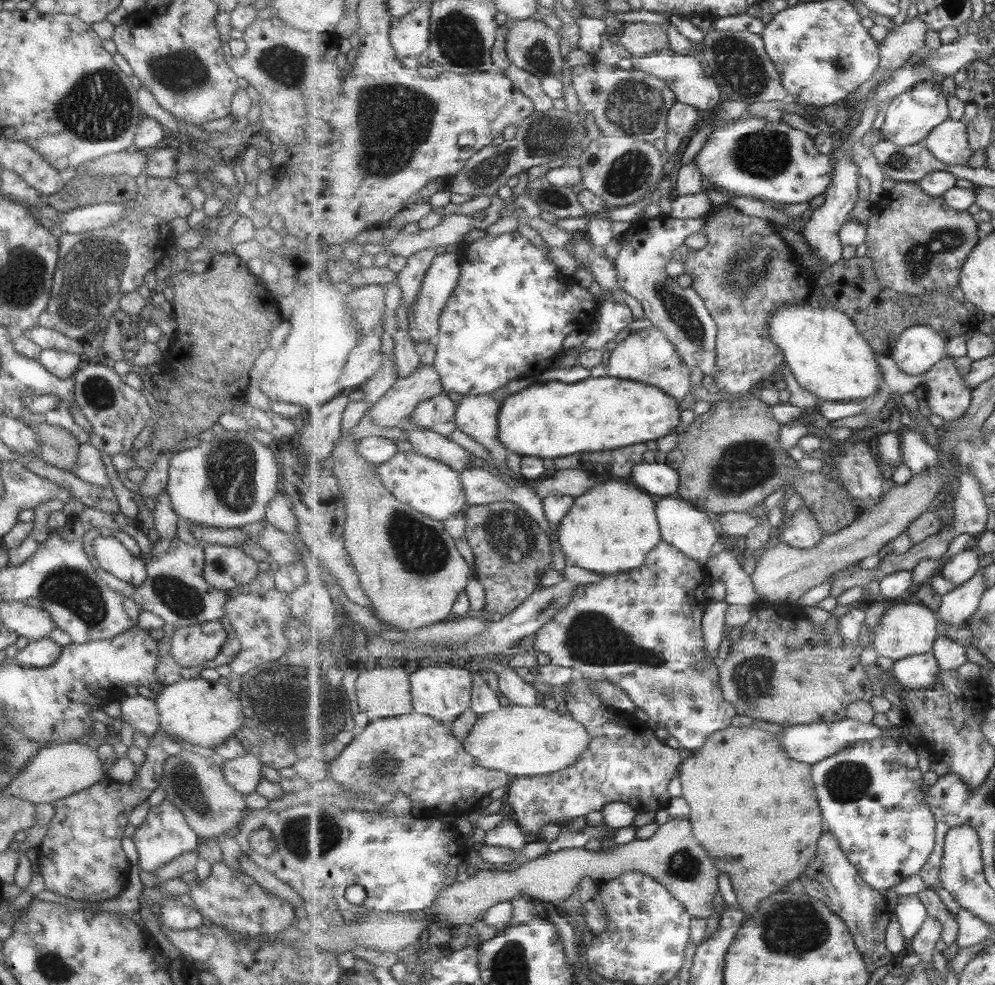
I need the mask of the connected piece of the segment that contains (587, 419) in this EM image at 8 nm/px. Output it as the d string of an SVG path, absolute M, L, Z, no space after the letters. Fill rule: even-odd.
M604 375L595 378L589 376L574 383L545 381L528 385L502 400L498 421L498 437L507 451L521 457L554 460L577 455L579 452L603 452L659 440L669 433L677 432L681 424L681 410L679 401L657 385Z

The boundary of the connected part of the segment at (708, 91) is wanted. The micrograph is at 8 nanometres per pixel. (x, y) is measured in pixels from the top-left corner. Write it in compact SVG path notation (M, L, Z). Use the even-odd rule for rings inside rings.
M669 48L643 57L630 55L630 60L632 61L633 68L648 72L664 80L669 85L669 88L673 89L678 100L682 103L696 106L702 111L709 110L722 102L723 92L719 83L710 77L709 72L704 67L704 62L693 57L692 54L677 54L673 49Z

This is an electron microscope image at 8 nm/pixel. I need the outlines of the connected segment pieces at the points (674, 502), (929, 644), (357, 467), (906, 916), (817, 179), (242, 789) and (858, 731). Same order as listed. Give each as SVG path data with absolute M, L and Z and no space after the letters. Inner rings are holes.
M665 497L658 501L657 516L660 520L663 540L684 552L693 560L705 564L712 556L714 544L722 536L719 526L715 522L714 516L698 509L683 498Z
M893 601L884 614L879 618L879 623L874 628L874 649L878 656L888 658L894 662L903 660L907 656L917 656L931 652L939 638L937 634L937 615L933 610L922 604Z
M354 437L337 440L330 465L339 481L341 492L347 503L346 549L353 559L360 576L362 588L371 599L372 608L387 627L409 633L438 622L453 619L453 606L461 592L465 591L471 578L471 566L461 556L455 540L449 536L443 521L415 510L410 504L401 502L381 480L375 465L359 453L359 440Z
M900 895L894 908L901 932L905 938L913 938L930 916L919 895Z
M748 115L719 123L695 156L695 163L710 189L731 197L750 196L774 205L810 203L815 196L828 192L834 176L831 158L820 152L816 138L811 138L807 132L792 128L781 120Z
M245 753L243 756L219 762L223 779L235 791L241 794L255 792L259 780L261 780L260 760L251 753Z
M848 717L841 722L787 726L778 734L789 756L812 765L835 756L838 751L845 750L859 741L871 741L881 736L884 736L884 729L876 726L873 722L859 722L859 720Z

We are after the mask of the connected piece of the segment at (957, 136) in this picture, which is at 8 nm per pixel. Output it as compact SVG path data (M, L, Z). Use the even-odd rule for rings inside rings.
M950 118L935 127L923 143L944 164L967 167L974 154L968 139L968 125Z

